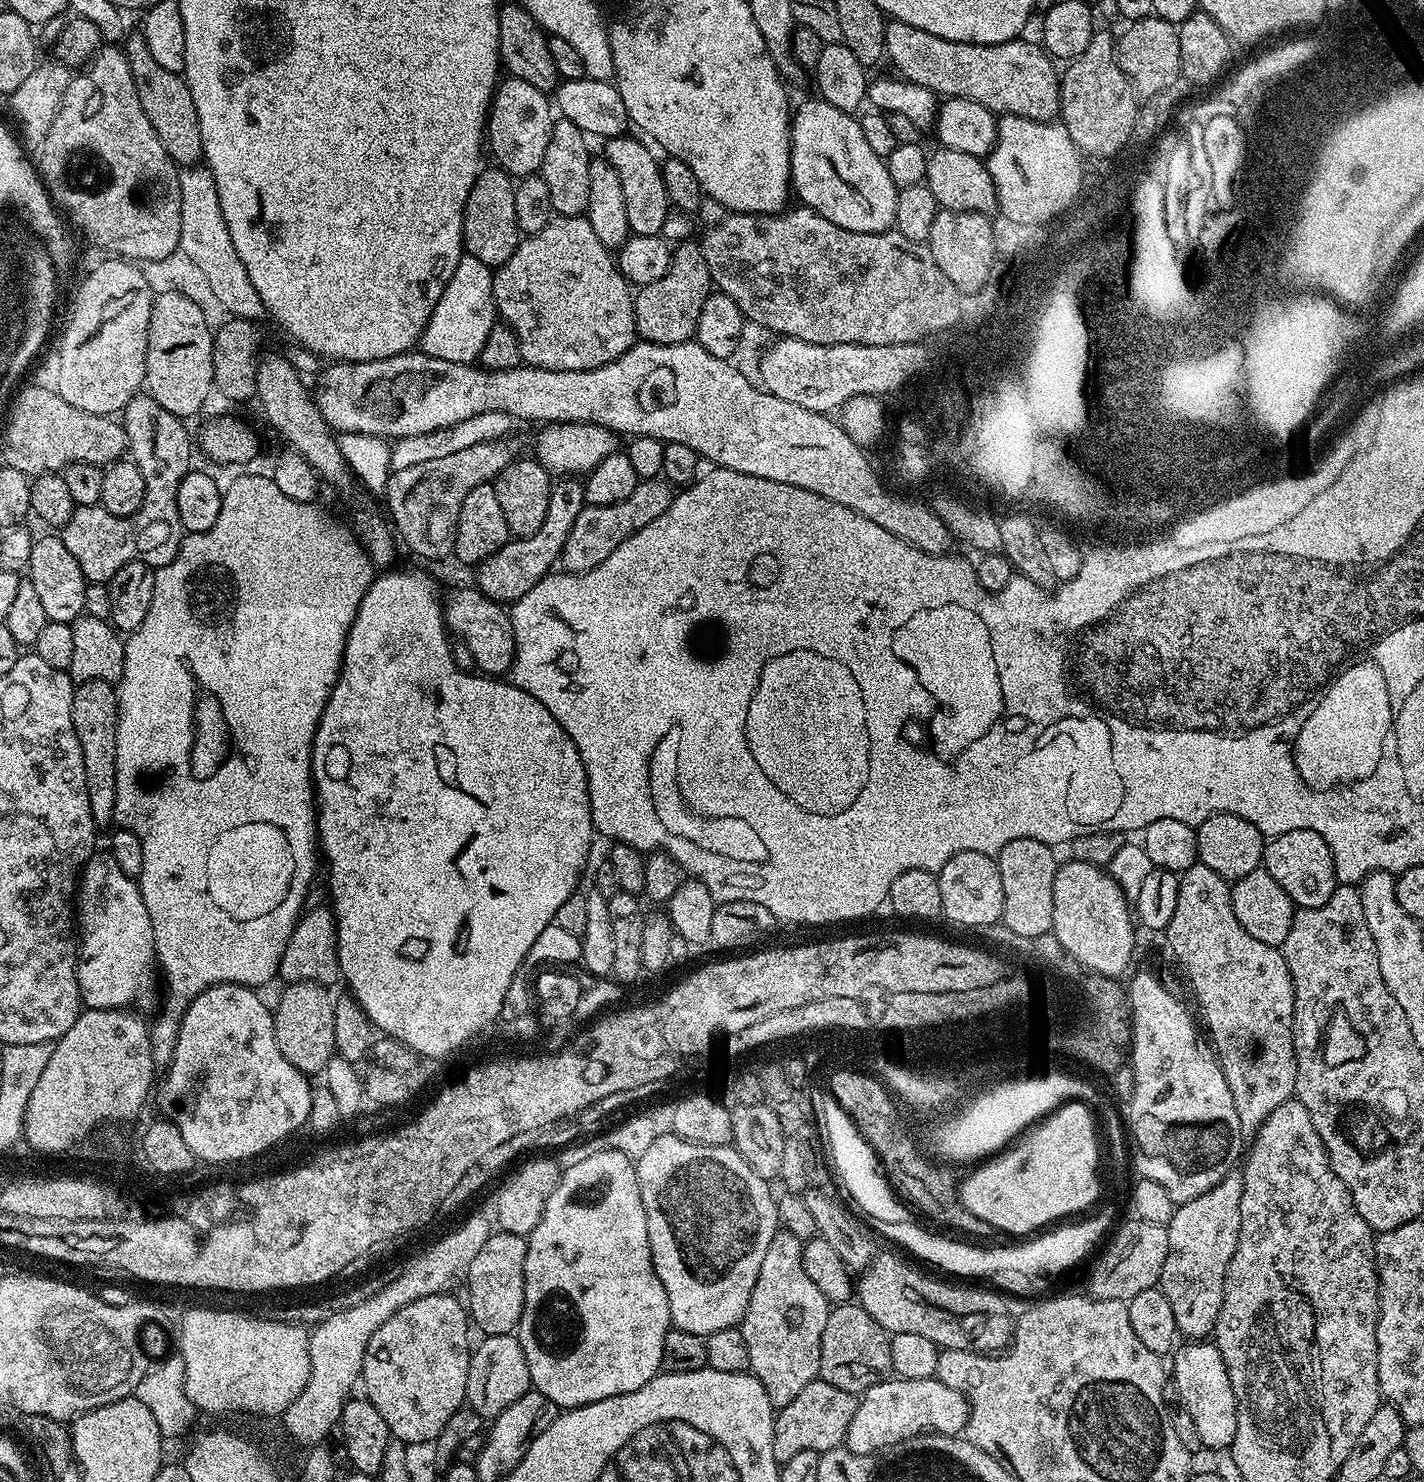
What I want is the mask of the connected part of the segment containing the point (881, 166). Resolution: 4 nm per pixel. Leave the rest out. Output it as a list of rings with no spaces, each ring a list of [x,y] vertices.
[[[813,98],[795,105],[792,125],[791,187],[801,196],[803,207],[813,208],[822,218],[862,234],[887,232],[896,223],[897,186],[890,178],[885,157],[874,154],[853,113],[838,110],[830,102]]]

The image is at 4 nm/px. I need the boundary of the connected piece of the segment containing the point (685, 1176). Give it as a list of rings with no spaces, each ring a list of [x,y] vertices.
[[[671,1134],[657,1135],[650,1142],[644,1153],[635,1161],[638,1190],[642,1194],[642,1210],[646,1210],[646,1230],[650,1242],[650,1254],[654,1262],[654,1270],[658,1274],[658,1282],[662,1282],[662,1290],[666,1290],[666,1302],[670,1302],[670,1318],[672,1328],[681,1328],[690,1334],[698,1334],[707,1338],[718,1330],[737,1327],[746,1314],[746,1306],[750,1306],[750,1294],[754,1290],[754,1282],[758,1282],[758,1270],[762,1270],[762,1258],[766,1258],[766,1249],[770,1246],[770,1238],[778,1230],[776,1215],[777,1197],[772,1196],[769,1181],[758,1178],[756,1171],[740,1157],[735,1147],[725,1146],[720,1142],[711,1144],[695,1144],[680,1136]]]

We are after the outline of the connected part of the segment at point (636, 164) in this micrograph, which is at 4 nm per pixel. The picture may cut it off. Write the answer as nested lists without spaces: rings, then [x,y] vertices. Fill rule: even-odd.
[[[632,134],[605,139],[602,144],[602,156],[618,172],[618,179],[622,182],[622,194],[626,194],[626,218],[630,222],[631,235],[658,236],[665,231],[663,228],[668,220],[670,205],[660,164],[652,157],[651,150],[643,144],[645,141],[640,140],[635,140]]]

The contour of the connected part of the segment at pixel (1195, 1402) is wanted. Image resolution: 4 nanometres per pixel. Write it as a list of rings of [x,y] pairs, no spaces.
[[[1188,1342],[1177,1347],[1170,1360],[1170,1376],[1176,1379],[1176,1392],[1180,1395],[1179,1403],[1190,1414],[1194,1430],[1198,1430],[1201,1445],[1207,1448],[1231,1449],[1234,1434],[1238,1426],[1236,1399],[1226,1374],[1226,1362],[1212,1342]]]

